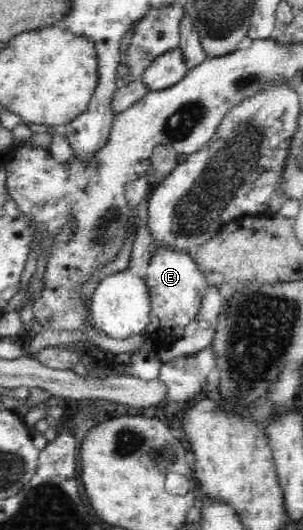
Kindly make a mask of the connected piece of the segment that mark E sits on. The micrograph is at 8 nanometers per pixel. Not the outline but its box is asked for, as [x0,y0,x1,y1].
[143,248,208,351]

